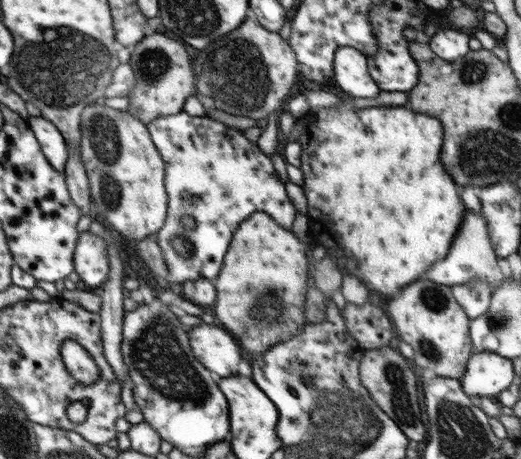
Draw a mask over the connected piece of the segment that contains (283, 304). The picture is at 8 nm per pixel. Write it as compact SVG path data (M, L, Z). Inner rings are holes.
M256 212L239 224L228 246L218 277L212 282L216 289L214 316L226 330L230 330L240 346L248 350L246 356L264 354L276 342L283 342L308 324L306 320L307 266L309 248L301 242L291 230L279 226L266 212Z

